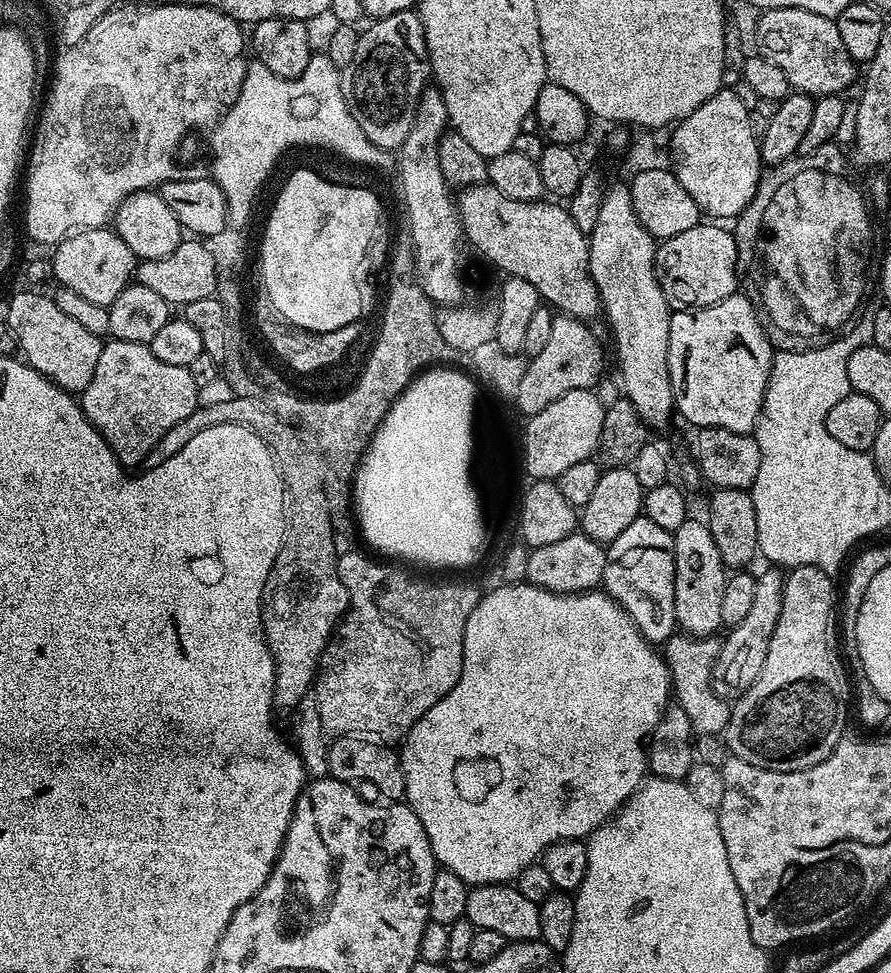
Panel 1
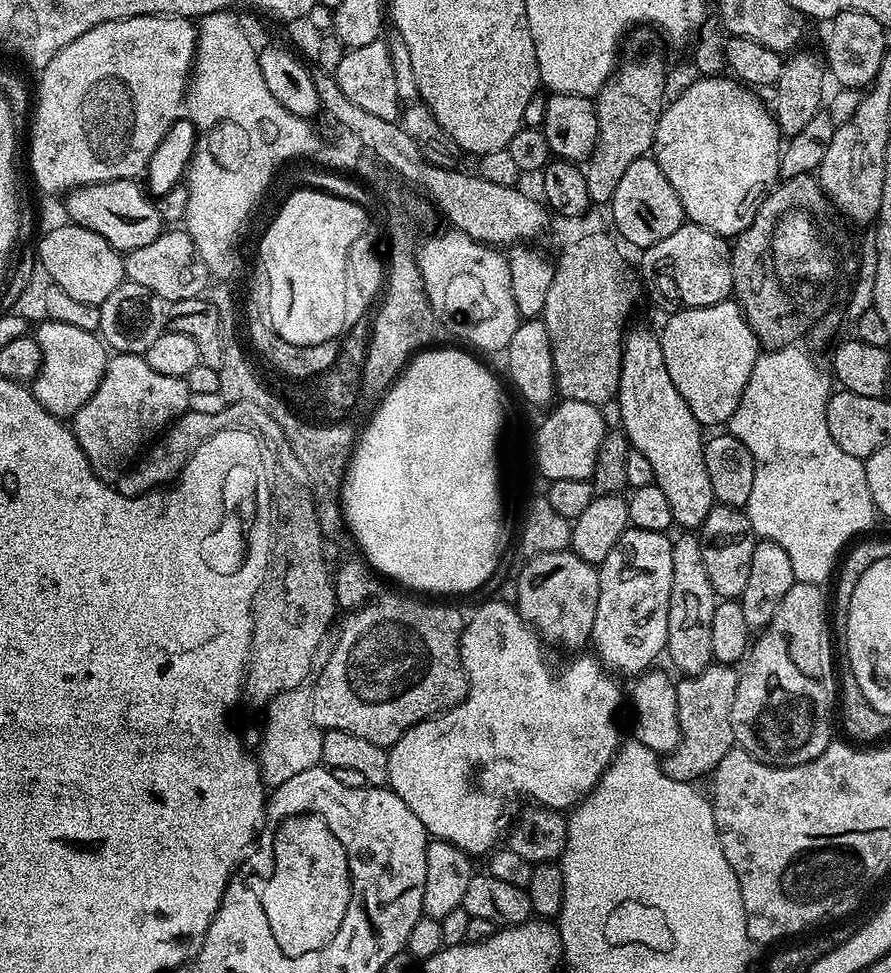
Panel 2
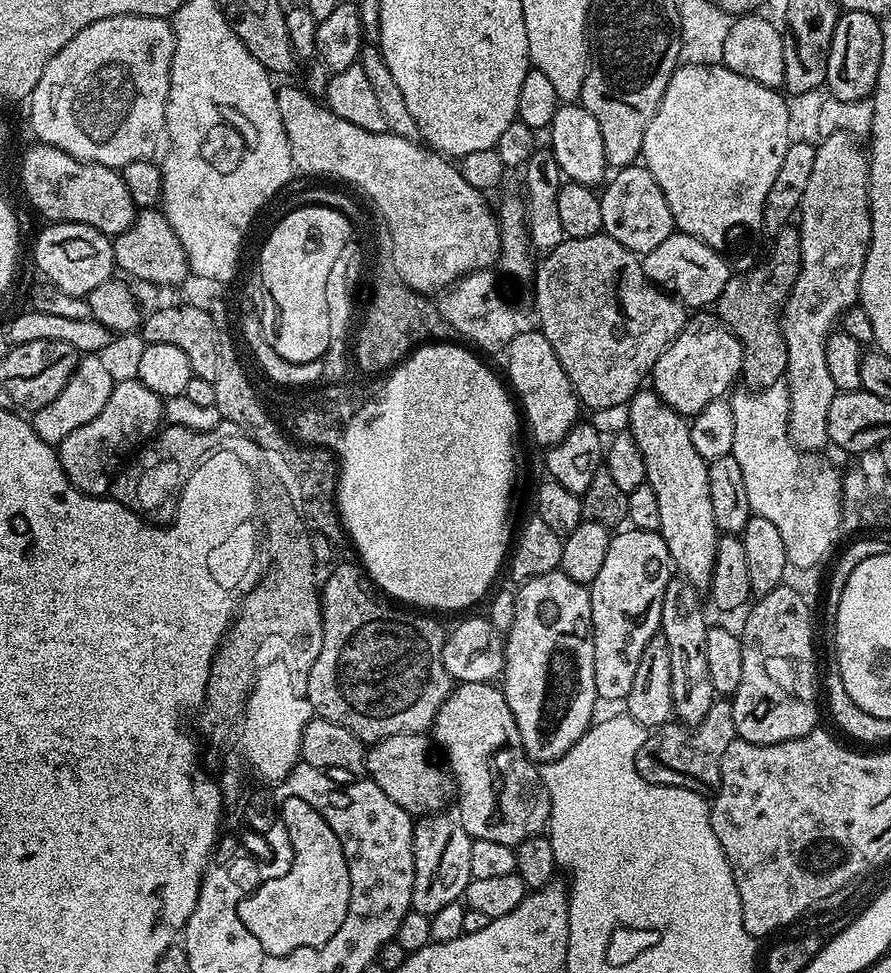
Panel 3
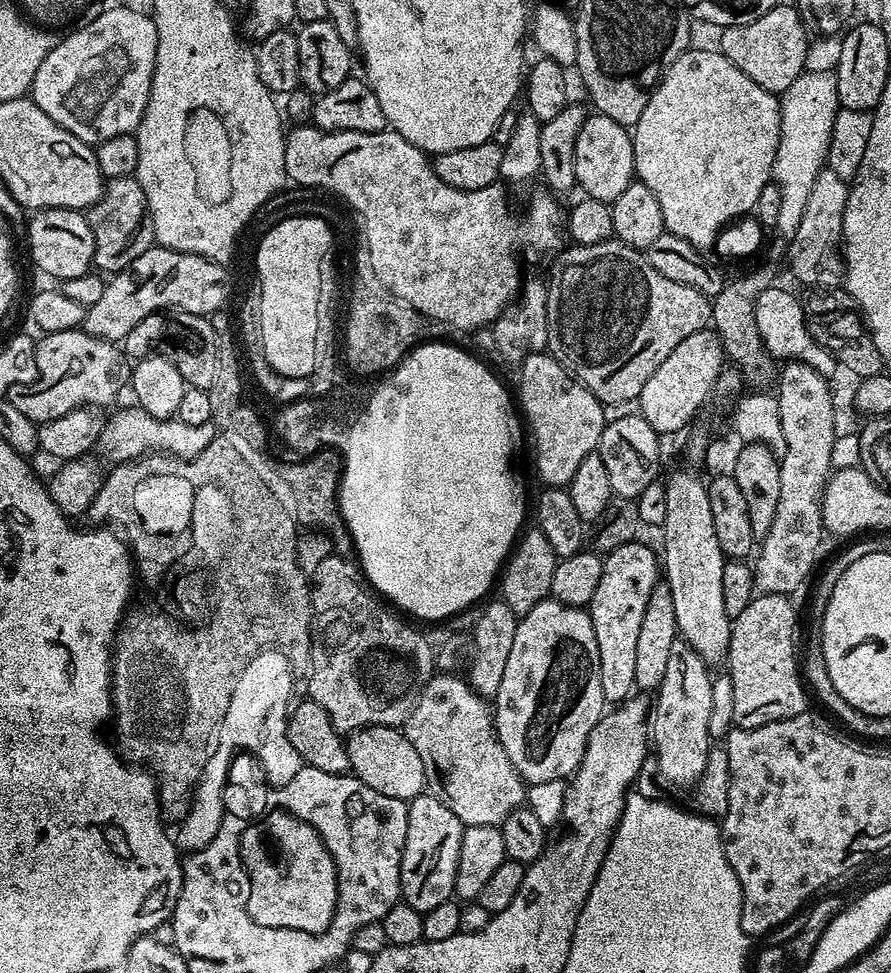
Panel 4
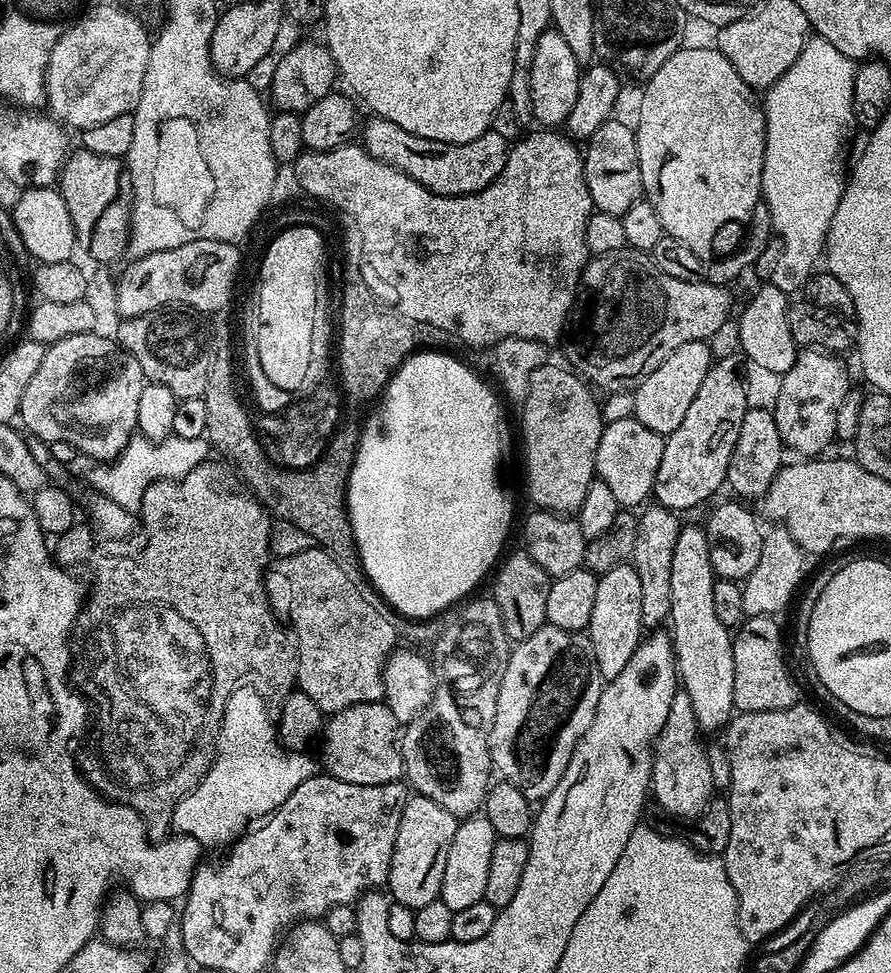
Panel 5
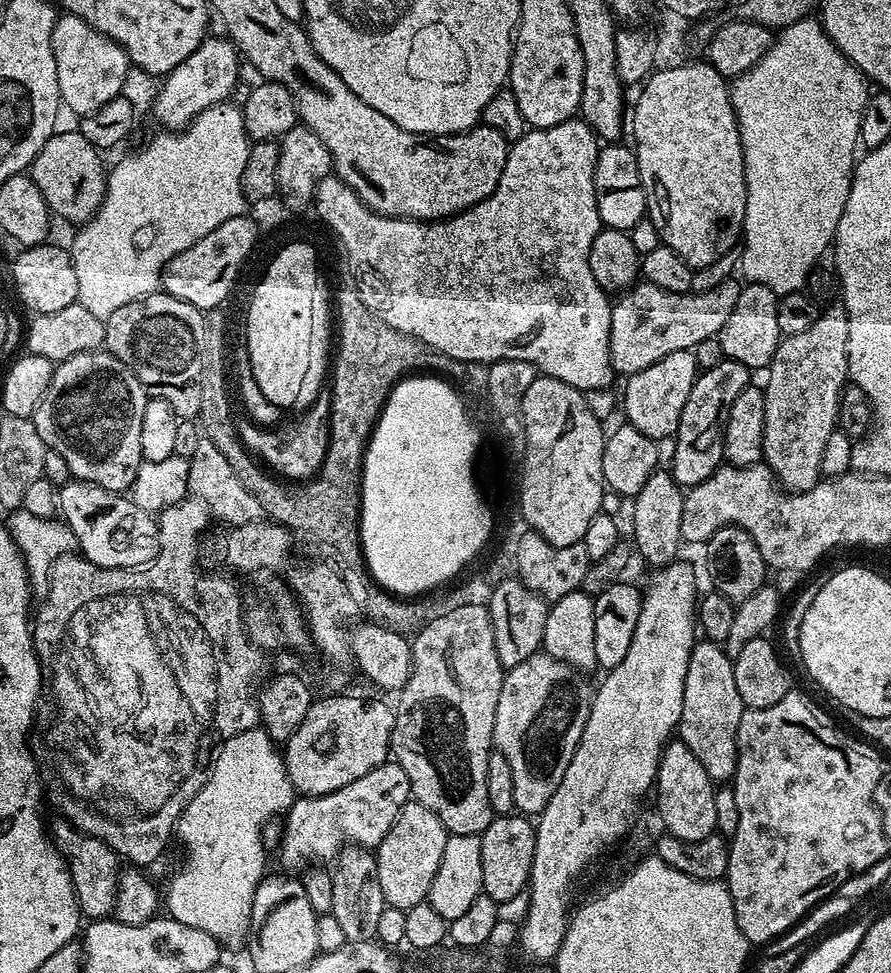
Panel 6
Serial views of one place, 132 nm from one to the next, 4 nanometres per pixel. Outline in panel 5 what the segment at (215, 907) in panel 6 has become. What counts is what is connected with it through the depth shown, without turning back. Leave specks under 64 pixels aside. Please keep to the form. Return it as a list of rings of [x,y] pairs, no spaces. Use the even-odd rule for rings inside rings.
[[[249,686],[235,688],[226,702],[224,717],[220,723],[220,734],[216,745],[216,755],[208,773],[202,778],[198,787],[182,797],[174,810],[172,823],[177,833],[192,836],[201,846],[208,844],[231,845],[253,823],[255,816],[267,817],[302,786],[310,777],[317,775],[318,764],[307,755],[307,751],[291,752],[280,743],[277,725],[268,717],[268,708],[264,700]]]

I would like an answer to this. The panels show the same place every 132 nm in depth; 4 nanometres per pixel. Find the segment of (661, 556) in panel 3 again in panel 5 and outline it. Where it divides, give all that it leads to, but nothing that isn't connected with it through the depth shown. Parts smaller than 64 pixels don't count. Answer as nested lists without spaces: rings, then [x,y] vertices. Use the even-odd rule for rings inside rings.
[[[631,563],[614,566],[614,570],[600,576],[598,591],[594,597],[594,611],[590,614],[590,622],[586,629],[590,646],[594,646],[594,658],[598,662],[598,670],[605,681],[618,678],[618,674],[622,674],[634,650],[638,650],[644,631],[642,586],[638,574]]]

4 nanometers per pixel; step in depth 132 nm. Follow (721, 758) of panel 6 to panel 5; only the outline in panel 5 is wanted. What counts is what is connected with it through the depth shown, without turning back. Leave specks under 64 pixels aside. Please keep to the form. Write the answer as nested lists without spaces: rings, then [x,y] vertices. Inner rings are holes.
[[[685,523],[678,534],[678,542],[674,545],[674,566],[670,566],[670,598],[672,599],[672,615],[670,617],[670,635],[672,648],[676,651],[676,670],[682,690],[690,698],[694,706],[694,718],[698,726],[705,732],[719,733],[734,715],[734,654],[732,653],[732,636],[718,617],[714,614],[714,582],[718,579],[712,571],[708,536],[698,523]]]

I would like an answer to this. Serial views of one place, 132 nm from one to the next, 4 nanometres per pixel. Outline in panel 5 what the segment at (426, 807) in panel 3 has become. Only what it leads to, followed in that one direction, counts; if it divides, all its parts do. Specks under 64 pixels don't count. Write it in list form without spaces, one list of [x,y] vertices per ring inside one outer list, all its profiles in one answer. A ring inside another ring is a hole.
[[[383,702],[375,704],[359,704],[350,706],[341,712],[331,713],[322,729],[319,763],[329,776],[342,782],[354,782],[358,786],[378,786],[379,784],[394,784],[404,776],[403,758],[398,743],[398,733],[402,725],[394,718],[394,714]]]

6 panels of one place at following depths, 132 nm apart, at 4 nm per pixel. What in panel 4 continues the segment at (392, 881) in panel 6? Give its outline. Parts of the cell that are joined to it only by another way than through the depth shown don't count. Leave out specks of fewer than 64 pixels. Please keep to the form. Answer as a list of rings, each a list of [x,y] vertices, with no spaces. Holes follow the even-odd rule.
[[[421,794],[408,805],[406,846],[402,850],[400,895],[403,903],[425,913],[453,899],[458,874],[458,850],[462,850],[462,834],[466,825],[437,796]]]

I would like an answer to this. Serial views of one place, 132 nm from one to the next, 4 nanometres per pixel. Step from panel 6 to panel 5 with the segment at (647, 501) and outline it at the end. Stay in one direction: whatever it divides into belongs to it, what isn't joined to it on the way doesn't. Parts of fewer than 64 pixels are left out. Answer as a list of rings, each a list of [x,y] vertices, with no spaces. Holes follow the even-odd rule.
[[[659,506],[645,507],[636,521],[638,538],[634,538],[634,554],[631,565],[635,568],[642,586],[642,622],[645,629],[656,630],[660,624],[672,615],[672,599],[670,598],[670,566],[674,566],[674,545],[678,542],[678,534],[682,520],[677,513]]]

